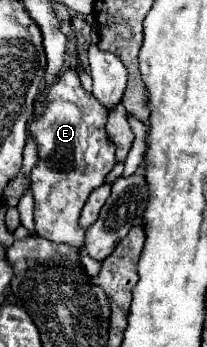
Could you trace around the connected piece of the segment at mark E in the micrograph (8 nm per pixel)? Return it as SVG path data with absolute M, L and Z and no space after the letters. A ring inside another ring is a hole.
M74 68L64 70L56 84L48 88L44 106L42 114L32 114L26 128L38 150L38 162L32 168L30 186L34 194L34 230L50 242L82 248L84 230L78 226L82 206L90 192L104 184L106 174L116 164L116 148L112 148L108 136L104 136L108 112L104 112L98 100L82 88Z

